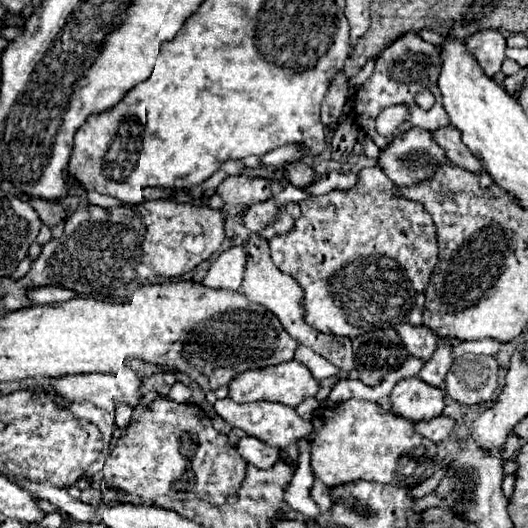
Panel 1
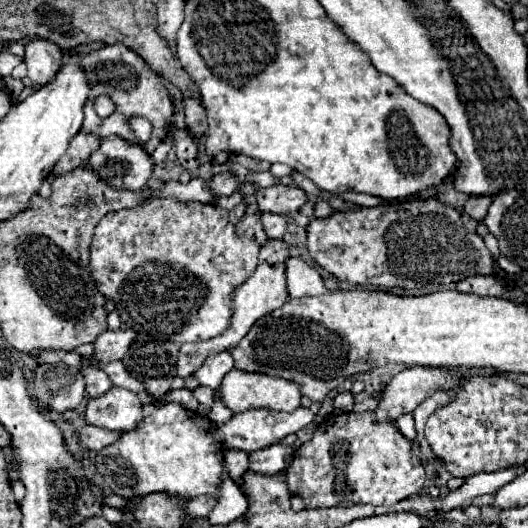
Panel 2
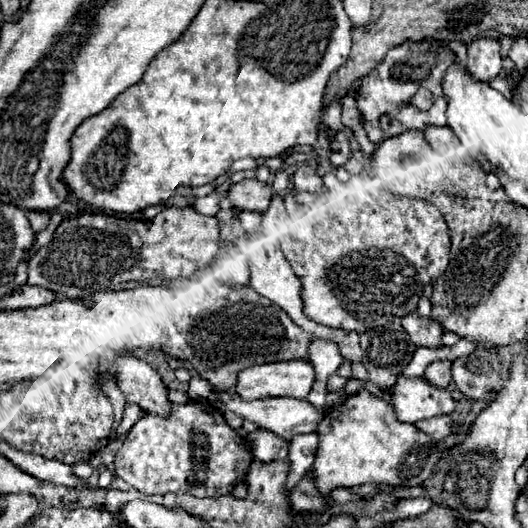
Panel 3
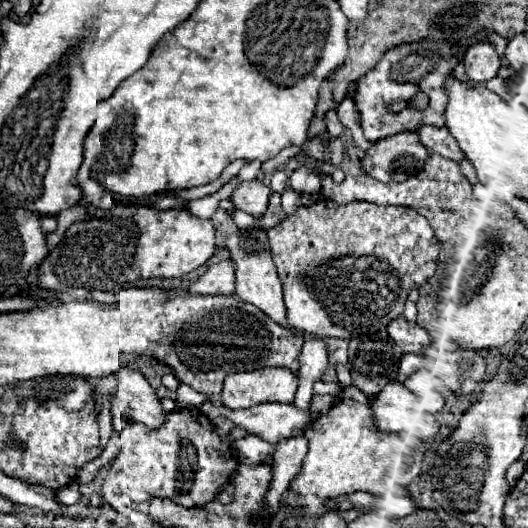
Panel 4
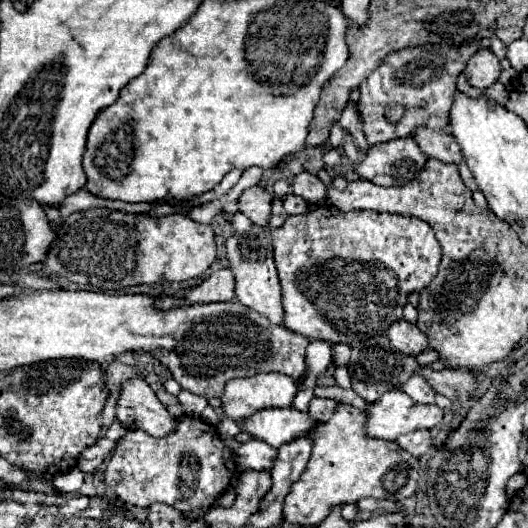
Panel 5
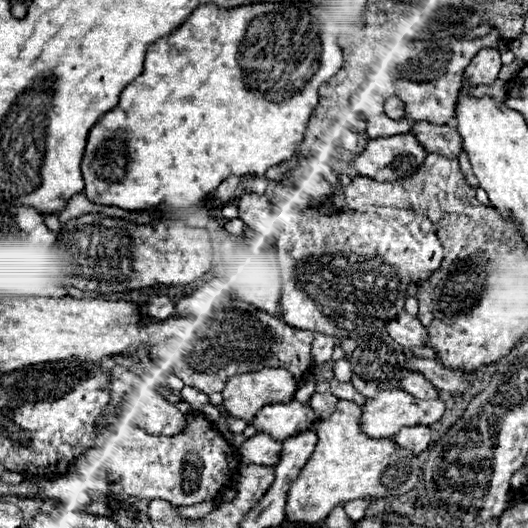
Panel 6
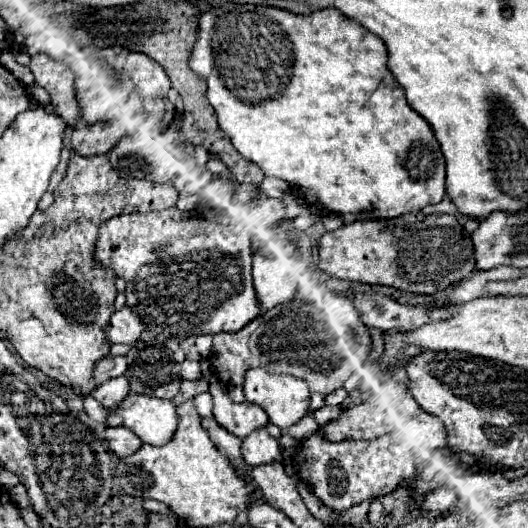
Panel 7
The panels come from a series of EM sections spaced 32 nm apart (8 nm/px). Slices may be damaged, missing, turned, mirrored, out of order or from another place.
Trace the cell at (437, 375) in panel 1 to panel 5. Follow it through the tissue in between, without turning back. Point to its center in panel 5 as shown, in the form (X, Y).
(417, 388)

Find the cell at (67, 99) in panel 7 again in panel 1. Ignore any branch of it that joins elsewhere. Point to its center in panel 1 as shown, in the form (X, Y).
(488, 47)

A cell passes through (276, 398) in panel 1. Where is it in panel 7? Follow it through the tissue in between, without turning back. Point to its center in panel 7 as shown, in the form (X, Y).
(285, 399)

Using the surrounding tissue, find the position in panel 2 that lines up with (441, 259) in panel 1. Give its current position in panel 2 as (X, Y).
(87, 267)

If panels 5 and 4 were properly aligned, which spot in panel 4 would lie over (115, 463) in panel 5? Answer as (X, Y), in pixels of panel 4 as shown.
(113, 477)

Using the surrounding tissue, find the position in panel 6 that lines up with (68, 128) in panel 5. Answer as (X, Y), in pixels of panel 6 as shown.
(65, 132)

